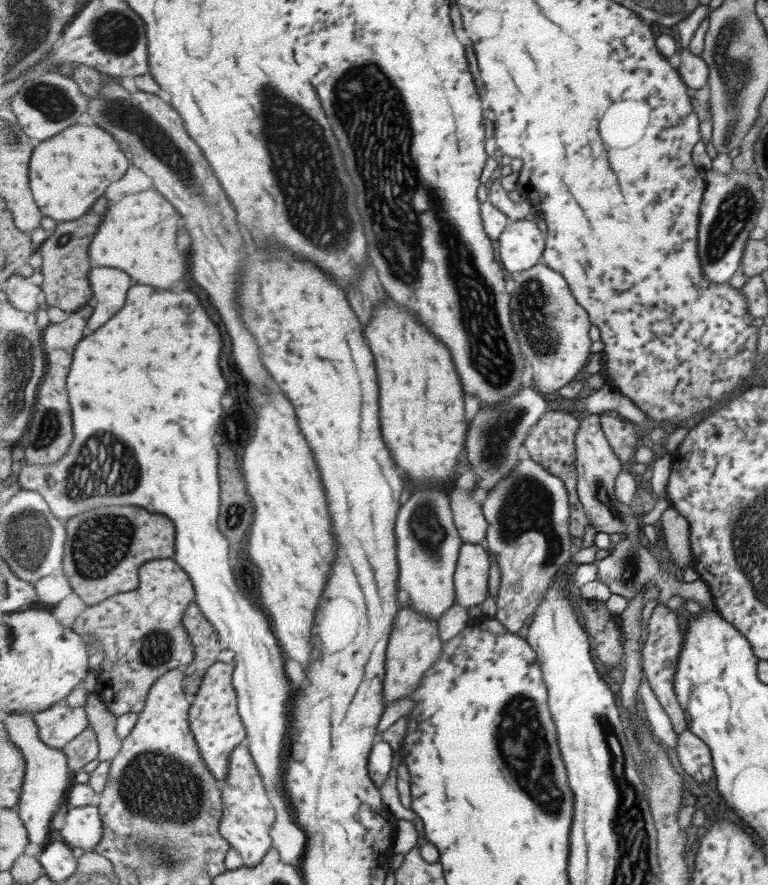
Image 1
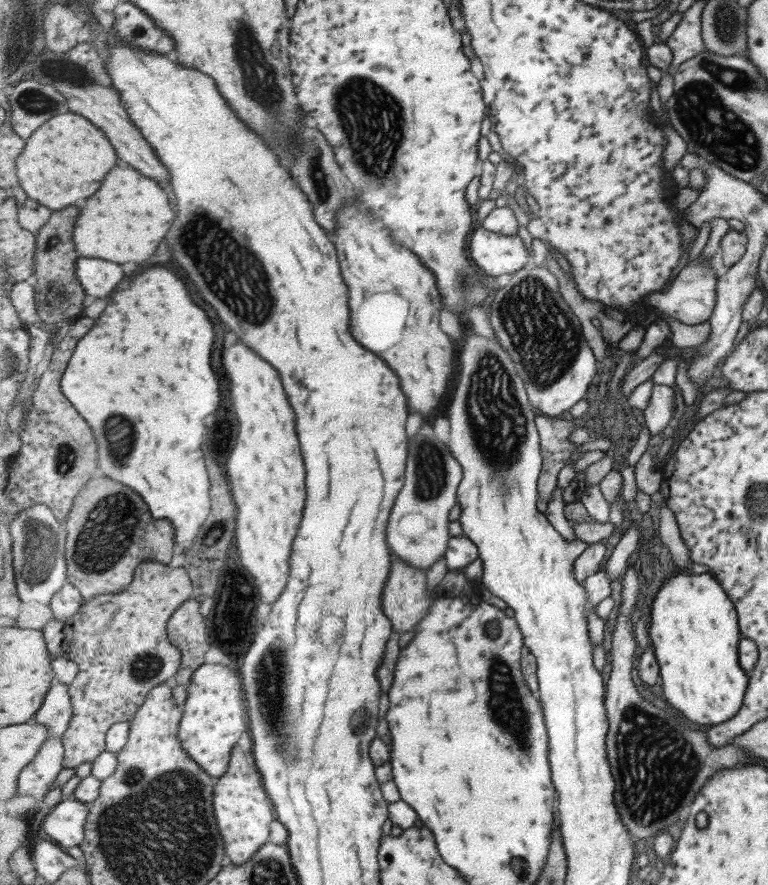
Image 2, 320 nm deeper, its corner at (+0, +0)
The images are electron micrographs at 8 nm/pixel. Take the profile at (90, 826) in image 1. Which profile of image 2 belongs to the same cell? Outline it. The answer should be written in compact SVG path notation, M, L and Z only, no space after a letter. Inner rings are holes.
M77 798L61 801L45 816L42 829L59 845L79 846L86 835L89 813L90 805Z

